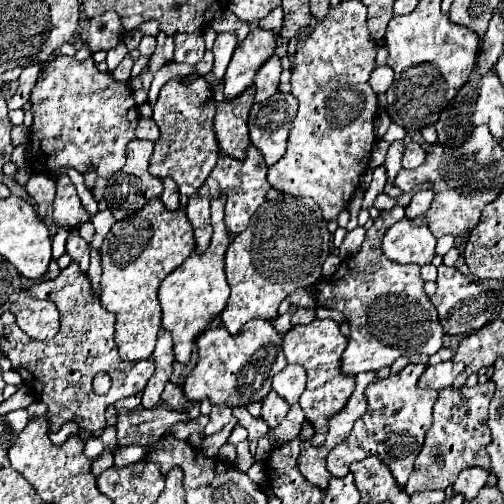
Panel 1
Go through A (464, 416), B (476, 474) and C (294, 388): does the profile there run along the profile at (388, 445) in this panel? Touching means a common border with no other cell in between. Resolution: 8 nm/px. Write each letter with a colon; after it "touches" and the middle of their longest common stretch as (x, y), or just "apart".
A: touches (423, 440)
B: apart
C: apart

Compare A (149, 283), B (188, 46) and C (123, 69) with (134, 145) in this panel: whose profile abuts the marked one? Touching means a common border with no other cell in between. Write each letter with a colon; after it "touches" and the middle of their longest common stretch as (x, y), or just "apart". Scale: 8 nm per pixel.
A: touches (138, 209)
B: apart
C: apart

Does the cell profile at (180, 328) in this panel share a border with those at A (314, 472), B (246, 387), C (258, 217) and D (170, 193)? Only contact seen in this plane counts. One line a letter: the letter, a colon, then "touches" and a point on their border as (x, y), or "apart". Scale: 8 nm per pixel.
A: apart
B: touches (200, 334)
C: touches (226, 278)
D: apart

